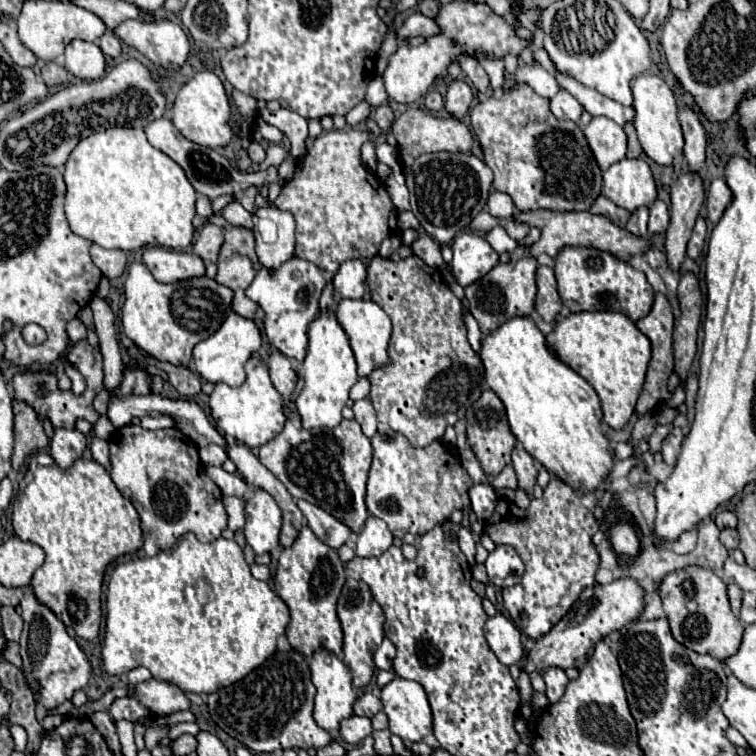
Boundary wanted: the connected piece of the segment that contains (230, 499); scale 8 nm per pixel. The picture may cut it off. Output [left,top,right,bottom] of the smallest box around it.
[223,496,245,530]

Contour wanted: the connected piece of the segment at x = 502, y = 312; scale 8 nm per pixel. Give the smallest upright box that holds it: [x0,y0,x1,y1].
[465,258,537,334]

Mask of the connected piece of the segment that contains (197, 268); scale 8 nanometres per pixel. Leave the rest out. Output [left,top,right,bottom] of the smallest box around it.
[143,246,205,284]

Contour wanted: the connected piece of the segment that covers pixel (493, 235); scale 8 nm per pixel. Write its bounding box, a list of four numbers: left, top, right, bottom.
[485,226,519,254]

